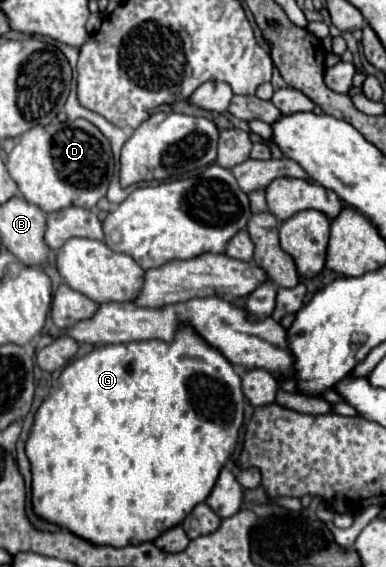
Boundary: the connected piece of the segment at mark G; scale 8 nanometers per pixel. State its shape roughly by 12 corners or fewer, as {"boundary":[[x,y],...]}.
{"boundary":[[192,326],[70,362],[34,512],[140,544],[212,492],[240,376]]}

